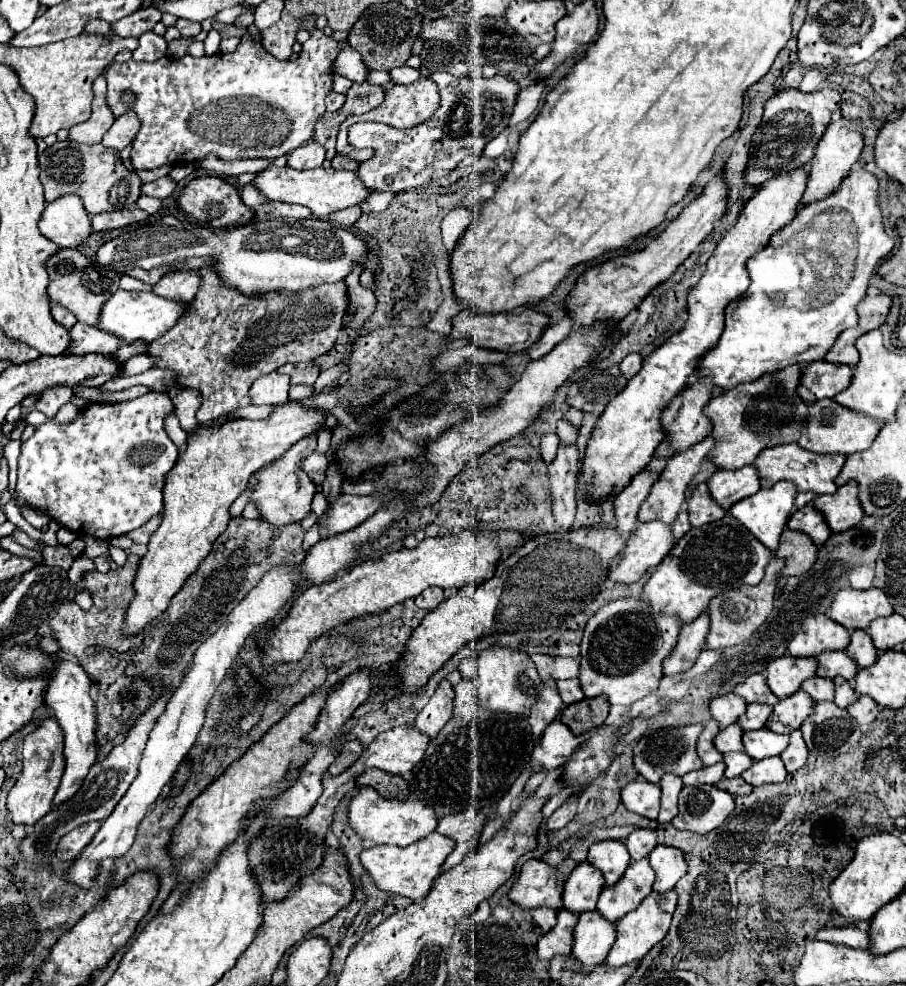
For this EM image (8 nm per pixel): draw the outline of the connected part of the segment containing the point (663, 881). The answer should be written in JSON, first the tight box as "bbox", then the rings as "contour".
{"bbox":[650,846,686,892],"contour":[[[656,846],[650,856],[650,866],[656,872],[656,880],[652,890],[654,892],[668,892],[674,888],[674,884],[686,874],[686,862],[682,858],[682,852],[672,846]]]}

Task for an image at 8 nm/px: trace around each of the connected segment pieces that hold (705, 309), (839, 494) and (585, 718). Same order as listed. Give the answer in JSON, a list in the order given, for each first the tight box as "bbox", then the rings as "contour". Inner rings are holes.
[{"bbox":[582,166,808,500],"contour":[[[800,166],[786,174],[776,174],[760,186],[760,190],[746,202],[734,228],[728,230],[718,242],[700,282],[688,292],[688,320],[680,332],[670,336],[662,346],[648,354],[640,372],[630,378],[628,386],[614,400],[608,402],[604,414],[596,422],[582,462],[582,484],[590,500],[618,494],[624,486],[628,486],[636,472],[648,466],[654,450],[666,438],[660,422],[662,412],[670,400],[686,386],[702,356],[718,344],[720,334],[724,332],[724,308],[732,300],[740,298],[750,286],[746,260],[766,248],[770,236],[794,220],[802,204],[808,176],[808,170]]]},{"bbox":[814,480,864,534],"contour":[[[850,480],[848,484],[840,486],[834,494],[818,496],[814,506],[822,510],[826,522],[834,534],[854,528],[864,518],[856,480]]]},{"bbox":[560,696,610,734],"contour":[[[596,696],[592,700],[584,698],[572,706],[566,706],[562,710],[562,716],[560,720],[576,734],[584,734],[584,732],[590,732],[592,728],[598,728],[600,724],[604,724],[606,716],[608,716],[608,710],[610,710],[610,704],[608,704],[608,698],[606,696]]]}]

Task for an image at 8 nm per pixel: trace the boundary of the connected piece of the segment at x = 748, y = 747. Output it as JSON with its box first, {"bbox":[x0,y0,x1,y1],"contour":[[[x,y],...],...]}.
{"bbox":[742,728,788,760],"contour":[[[768,728],[756,732],[744,732],[742,736],[744,752],[752,756],[752,760],[764,760],[770,756],[780,756],[780,752],[788,746],[788,736],[774,734]]]}

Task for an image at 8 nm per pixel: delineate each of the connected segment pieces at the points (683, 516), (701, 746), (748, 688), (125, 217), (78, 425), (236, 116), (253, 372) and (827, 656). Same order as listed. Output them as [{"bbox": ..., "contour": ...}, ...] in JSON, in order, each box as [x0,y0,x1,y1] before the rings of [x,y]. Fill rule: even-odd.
[{"bbox":[672,508,692,538],"contour":[[[684,508],[684,510],[678,514],[678,518],[674,520],[674,524],[672,524],[674,536],[676,536],[676,538],[682,538],[690,528],[692,528],[692,524],[690,524],[690,518],[688,518],[688,510]]]},{"bbox":[696,720,722,766],"contour":[[[710,720],[710,722],[704,726],[704,730],[702,730],[700,738],[698,738],[696,752],[698,752],[700,760],[704,762],[704,766],[712,766],[712,764],[716,764],[716,762],[722,760],[722,754],[716,752],[714,744],[712,744],[716,732],[718,732],[718,724],[716,724],[716,720]]]},{"bbox":[734,674,778,706],"contour":[[[752,674],[746,682],[738,684],[734,688],[734,694],[744,698],[746,704],[752,704],[752,702],[760,702],[760,704],[770,704],[774,706],[778,702],[778,698],[772,694],[772,690],[768,688],[766,680],[762,674]]]},{"bbox":[92,208,148,232],"contour":[[[124,208],[118,212],[106,212],[106,214],[96,214],[92,216],[92,228],[102,232],[102,230],[112,230],[112,228],[122,228],[128,224],[136,224],[146,220],[148,214],[140,208]]]},{"bbox":[16,392,178,540],"contour":[[[148,392],[128,402],[90,404],[72,422],[46,422],[36,428],[34,436],[22,444],[18,458],[16,504],[40,510],[60,526],[80,534],[110,540],[144,526],[164,508],[162,488],[166,474],[174,468],[178,450],[164,430],[164,420],[174,414],[174,404],[166,392]]]},{"bbox":[106,18,340,170],"contour":[[[308,18],[304,28],[310,32],[310,38],[304,42],[304,50],[294,62],[280,62],[260,44],[256,46],[248,36],[242,36],[240,48],[232,54],[204,55],[202,58],[184,56],[174,60],[164,56],[154,62],[130,60],[126,64],[108,66],[106,104],[114,118],[120,118],[128,110],[128,106],[120,102],[122,90],[134,90],[140,98],[140,112],[136,112],[140,118],[140,132],[132,140],[132,164],[138,170],[152,170],[160,166],[200,162],[208,154],[216,154],[226,162],[242,158],[274,160],[282,154],[290,154],[294,148],[310,140],[318,116],[326,112],[324,96],[332,90],[332,60],[338,56],[340,48],[338,42],[314,28],[314,18]],[[274,110],[280,110],[284,118],[272,118]]]},{"bbox":[146,268,348,424],"contour":[[[208,268],[200,270],[200,278],[200,288],[194,300],[188,304],[184,316],[180,316],[180,320],[164,336],[150,342],[146,352],[156,360],[154,368],[176,372],[176,384],[200,392],[202,404],[196,412],[196,420],[200,424],[208,424],[238,406],[248,406],[248,388],[262,374],[270,374],[288,362],[312,362],[336,344],[344,318],[344,308],[348,308],[344,282],[324,284],[302,294],[268,292],[268,296],[246,298],[224,288],[220,280],[216,280],[216,274],[212,274],[212,270]]]},{"bbox":[818,652,858,680],"contour":[[[822,652],[818,656],[818,676],[824,678],[836,678],[842,676],[846,680],[852,680],[856,676],[858,668],[852,658],[846,656],[846,652]]]}]

